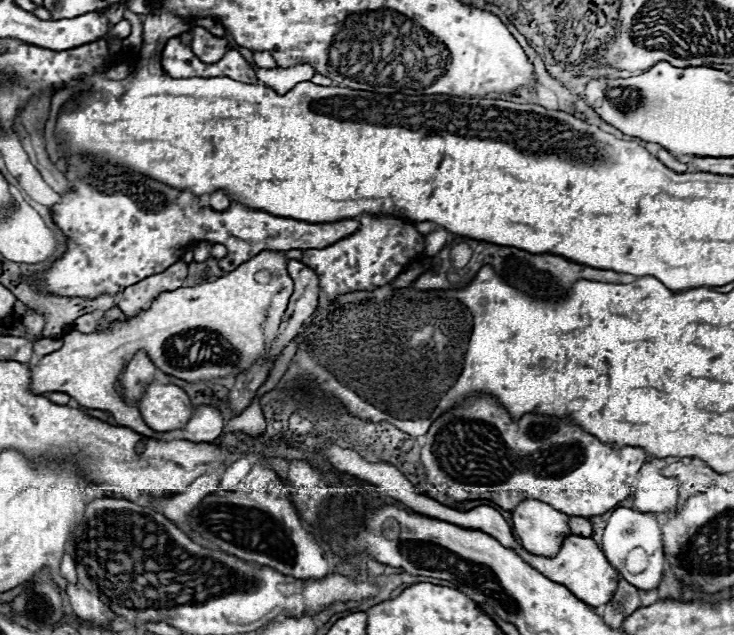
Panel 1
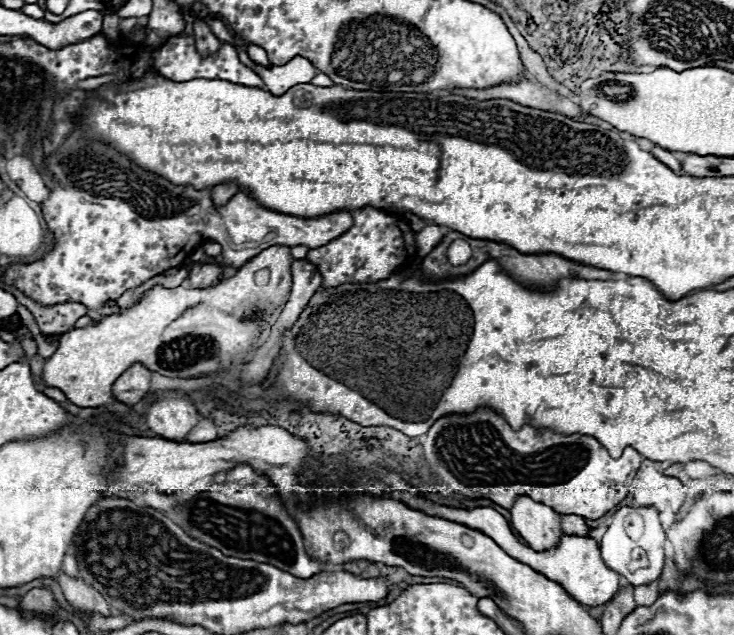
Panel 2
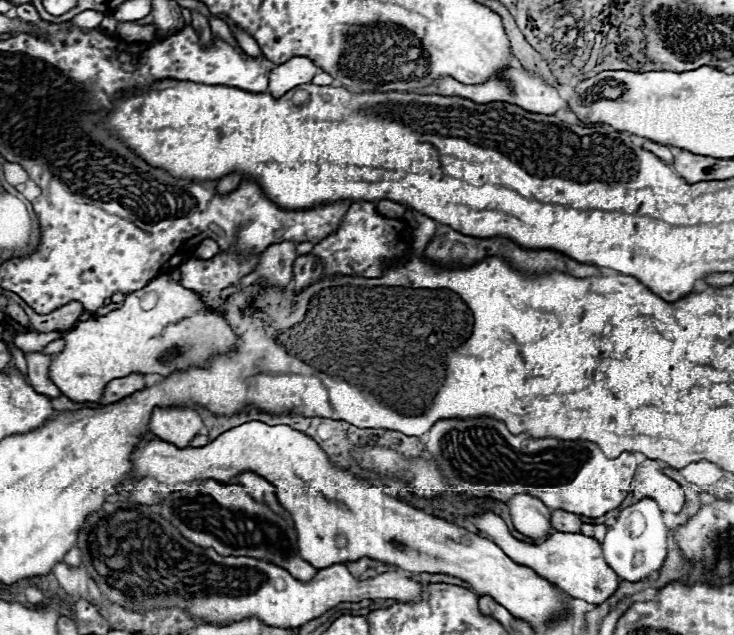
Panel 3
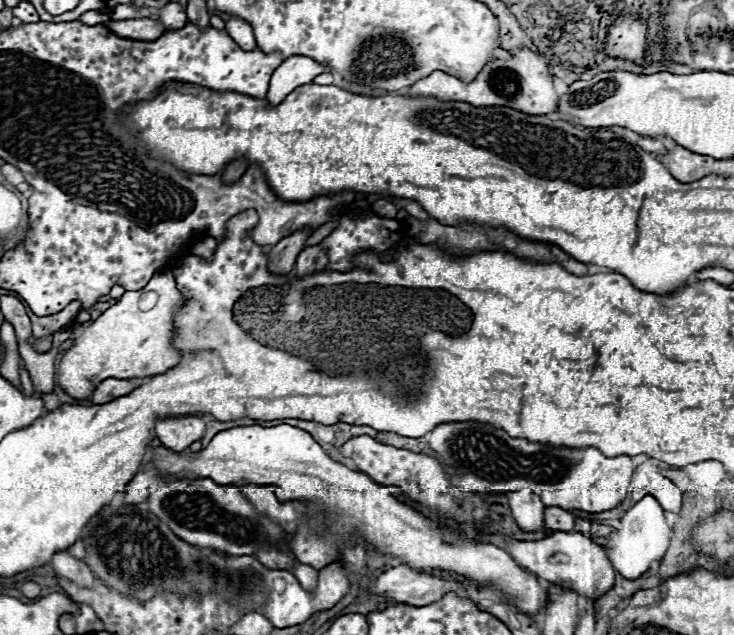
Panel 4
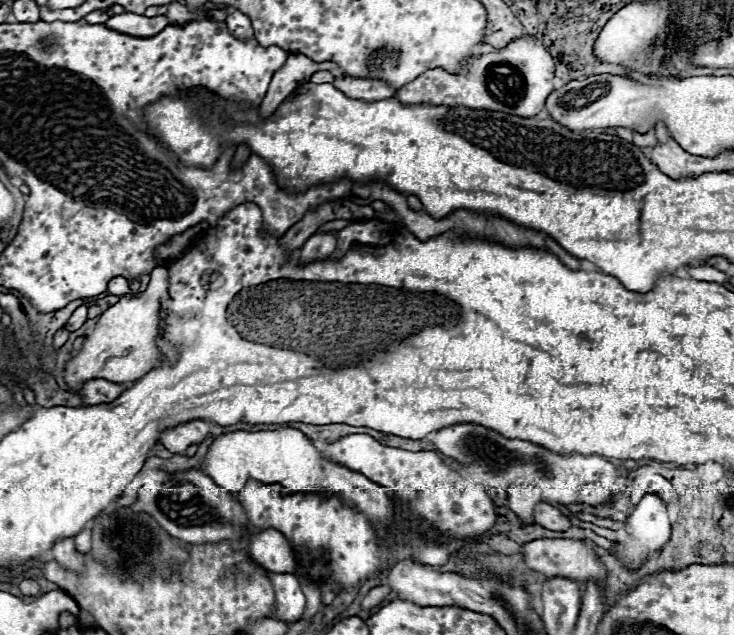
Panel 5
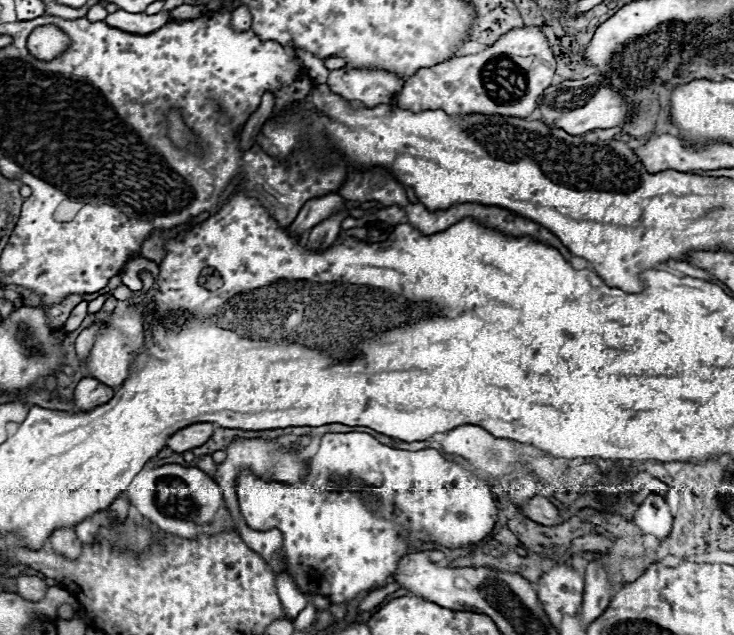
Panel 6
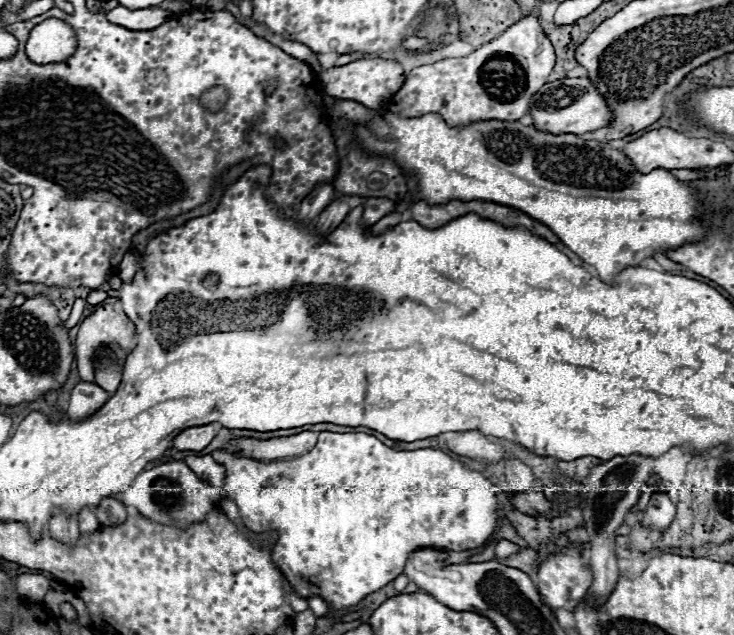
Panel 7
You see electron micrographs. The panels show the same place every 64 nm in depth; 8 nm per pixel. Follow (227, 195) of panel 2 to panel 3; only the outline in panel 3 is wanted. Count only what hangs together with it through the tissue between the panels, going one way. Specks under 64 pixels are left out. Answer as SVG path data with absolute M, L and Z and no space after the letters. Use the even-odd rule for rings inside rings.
M226 174L226 178L218 180L218 192L228 194L228 192L236 190L240 182L242 182L242 174Z

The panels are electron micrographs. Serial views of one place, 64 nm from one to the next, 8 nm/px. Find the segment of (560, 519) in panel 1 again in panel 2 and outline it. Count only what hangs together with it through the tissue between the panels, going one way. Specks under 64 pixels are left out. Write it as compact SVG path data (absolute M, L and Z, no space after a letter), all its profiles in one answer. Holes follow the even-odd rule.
M518 496L510 508L514 516L514 530L526 540L534 550L548 550L558 544L562 530L558 522L558 512L550 506L536 502L528 496Z

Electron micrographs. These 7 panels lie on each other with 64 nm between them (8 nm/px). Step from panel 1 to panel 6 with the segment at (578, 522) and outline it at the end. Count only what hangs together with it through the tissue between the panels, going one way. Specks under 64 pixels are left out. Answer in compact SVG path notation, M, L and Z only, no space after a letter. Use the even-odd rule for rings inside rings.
M534 496L534 498L530 498L530 502L524 502L520 510L522 510L524 516L528 516L530 520L534 520L534 522L538 522L538 524L554 526L554 524L562 522L562 520L558 518L556 506L550 504L548 498L544 498L544 496Z

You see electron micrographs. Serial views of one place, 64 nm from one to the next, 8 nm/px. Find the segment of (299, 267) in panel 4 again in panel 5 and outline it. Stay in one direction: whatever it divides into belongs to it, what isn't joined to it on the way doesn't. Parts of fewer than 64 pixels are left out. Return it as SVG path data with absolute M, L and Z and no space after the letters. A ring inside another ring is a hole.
M336 230L316 232L304 242L300 262L324 260L324 258L328 258L334 252L334 248L336 248Z

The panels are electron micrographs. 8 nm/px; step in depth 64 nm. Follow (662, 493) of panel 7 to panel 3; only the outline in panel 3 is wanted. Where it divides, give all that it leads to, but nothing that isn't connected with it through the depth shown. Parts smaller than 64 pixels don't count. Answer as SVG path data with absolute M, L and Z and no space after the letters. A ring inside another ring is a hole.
M644 498L638 504L628 506L620 512L616 524L608 530L602 542L602 550L606 562L622 580L640 582L642 578L648 578L652 572L660 570L666 558L666 544L668 544L668 528L664 526L662 512L654 500Z

